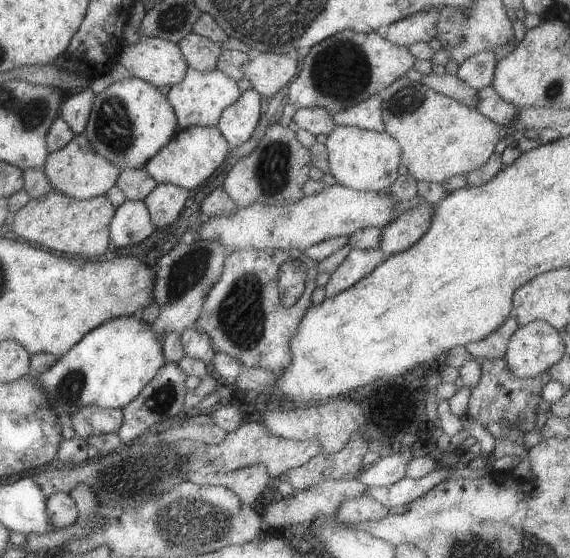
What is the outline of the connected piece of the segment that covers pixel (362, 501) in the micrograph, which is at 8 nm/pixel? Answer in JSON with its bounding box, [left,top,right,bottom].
[334,494,387,524]

